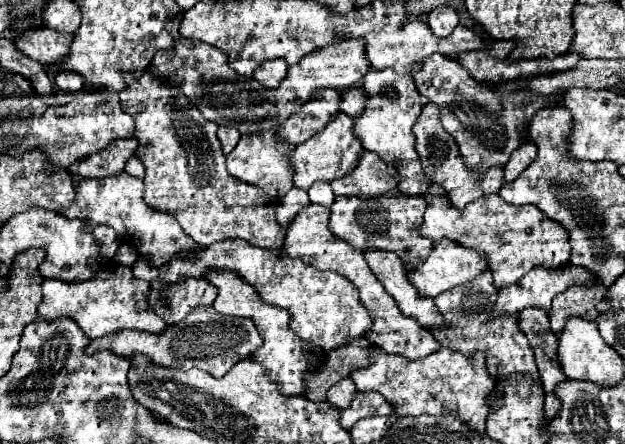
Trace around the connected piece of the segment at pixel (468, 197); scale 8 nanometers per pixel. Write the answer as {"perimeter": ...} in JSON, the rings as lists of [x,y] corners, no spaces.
{"perimeter":[[[429,103],[423,107],[421,115],[419,115],[419,121],[415,123],[413,127],[413,133],[417,137],[415,141],[415,149],[419,153],[419,159],[421,159],[421,165],[423,165],[423,171],[425,171],[425,177],[429,181],[435,181],[437,185],[441,185],[449,197],[449,201],[457,207],[457,209],[465,209],[467,203],[483,197],[483,195],[489,195],[489,193],[499,193],[501,185],[505,183],[503,181],[503,167],[493,167],[491,171],[487,171],[485,179],[479,179],[473,171],[469,171],[463,163],[463,157],[459,153],[459,147],[457,143],[453,141],[453,137],[441,127],[441,121],[439,121],[439,111],[437,111],[437,105]]]}

